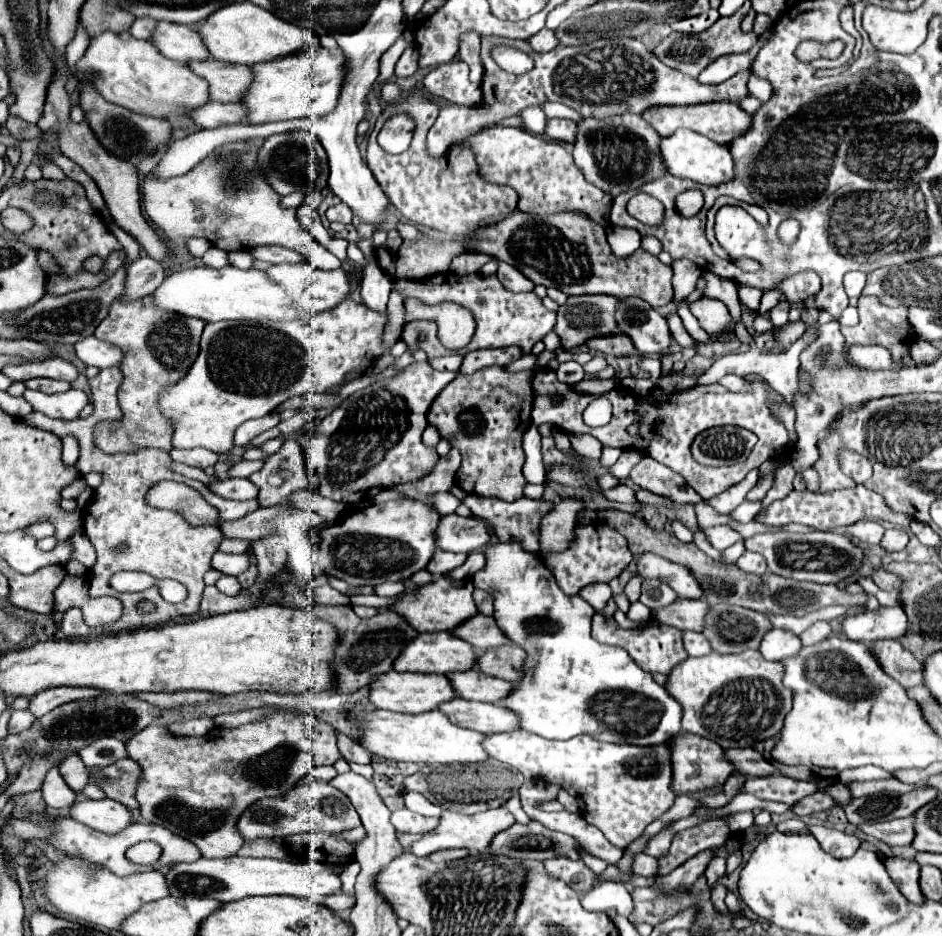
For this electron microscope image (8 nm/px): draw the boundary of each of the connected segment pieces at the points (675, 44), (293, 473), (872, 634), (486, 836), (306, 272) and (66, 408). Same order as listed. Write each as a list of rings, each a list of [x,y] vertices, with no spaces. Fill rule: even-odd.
[[[749,2],[747,6],[741,6],[733,16],[729,18],[719,18],[709,30],[701,32],[701,34],[679,34],[679,32],[671,32],[667,38],[663,38],[657,48],[653,50],[653,54],[665,62],[667,66],[691,76],[691,78],[697,78],[701,74],[701,70],[705,70],[715,58],[719,56],[725,56],[725,54],[737,54],[737,52],[747,52],[755,42],[757,42],[757,34],[753,32],[743,32],[739,28],[739,22],[741,18],[747,14],[749,10]]]
[[[287,440],[277,454],[265,460],[259,472],[249,476],[249,480],[259,486],[259,506],[289,504],[289,494],[309,486],[301,444],[297,440]]]
[[[881,608],[879,612],[861,612],[843,622],[843,632],[849,640],[873,644],[877,640],[899,640],[907,634],[907,616],[903,608]]]
[[[499,806],[499,808],[493,808],[493,810],[485,810],[485,812],[473,814],[473,816],[445,810],[443,816],[441,816],[439,826],[431,834],[423,834],[421,840],[417,840],[413,844],[413,854],[415,856],[429,856],[431,852],[445,850],[445,848],[469,848],[469,850],[477,850],[477,852],[485,854],[485,852],[489,852],[489,842],[501,830],[507,830],[513,824],[515,824],[515,818],[505,806]]]
[[[307,262],[275,264],[275,266],[269,266],[265,272],[287,290],[287,294],[295,302],[295,306],[303,308],[309,314],[319,314],[319,312],[333,310],[339,302],[343,302],[351,294],[351,284],[353,284],[353,280],[351,280],[351,276],[345,268],[325,272],[325,270],[309,266]]]
[[[25,390],[23,398],[33,406],[33,410],[43,412],[51,418],[61,420],[75,420],[77,414],[89,404],[89,398],[83,390],[67,390],[61,394],[45,394],[35,390]]]

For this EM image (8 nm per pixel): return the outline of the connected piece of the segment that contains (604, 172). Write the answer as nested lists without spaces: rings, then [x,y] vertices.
[[[623,114],[605,120],[585,118],[579,122],[573,158],[585,178],[593,182],[593,186],[617,196],[625,190],[639,190],[641,186],[667,174],[665,164],[661,162],[659,140],[661,136],[643,120],[643,116],[637,114]]]

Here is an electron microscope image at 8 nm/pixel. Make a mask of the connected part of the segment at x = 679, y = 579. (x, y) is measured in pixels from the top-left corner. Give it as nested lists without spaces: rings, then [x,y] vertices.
[[[641,554],[637,558],[637,572],[641,578],[657,578],[677,592],[681,598],[701,598],[703,590],[693,574],[675,562],[669,562],[655,554]]]

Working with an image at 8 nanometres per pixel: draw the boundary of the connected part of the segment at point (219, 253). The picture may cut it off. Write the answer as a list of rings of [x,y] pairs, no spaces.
[[[211,246],[205,254],[203,254],[203,264],[205,266],[211,266],[211,268],[223,268],[223,266],[227,266],[229,262],[227,262],[227,252],[225,250],[217,250],[215,246]]]

